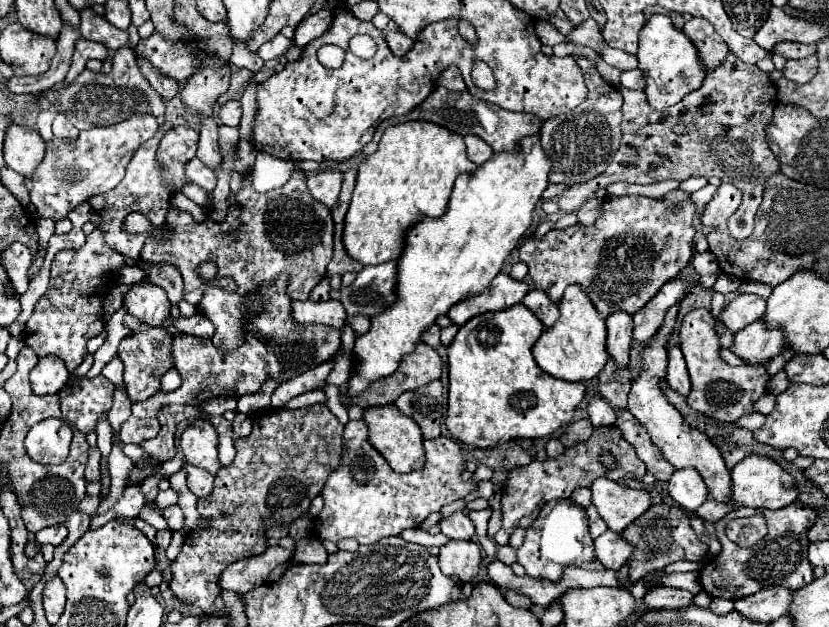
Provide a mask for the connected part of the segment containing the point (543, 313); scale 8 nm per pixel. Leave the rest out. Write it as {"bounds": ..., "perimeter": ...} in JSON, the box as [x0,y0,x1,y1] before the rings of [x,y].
{"bounds":[521,288,559,330],"perimeter":[[[531,288],[529,290],[529,294],[523,298],[523,302],[521,302],[525,308],[529,308],[539,320],[541,320],[541,324],[543,324],[543,328],[547,330],[549,326],[553,326],[553,322],[557,320],[557,314],[559,314],[559,310],[557,310],[557,306],[545,296],[545,292],[541,292],[539,288]]]}

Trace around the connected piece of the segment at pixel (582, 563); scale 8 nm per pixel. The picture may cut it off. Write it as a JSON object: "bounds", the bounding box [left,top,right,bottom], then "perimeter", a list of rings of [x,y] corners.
{"bounds":[515,500,605,582],"perimeter":[[[553,500],[545,504],[537,520],[527,528],[523,546],[515,552],[517,562],[525,568],[531,578],[547,578],[557,582],[567,566],[579,566],[583,570],[605,570],[593,560],[593,538],[587,528],[585,508],[571,500]]]}

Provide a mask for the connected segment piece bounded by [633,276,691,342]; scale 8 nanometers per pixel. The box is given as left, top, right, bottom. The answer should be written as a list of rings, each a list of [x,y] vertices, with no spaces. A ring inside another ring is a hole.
[[[677,276],[677,280],[665,284],[665,288],[661,288],[661,292],[657,292],[657,296],[649,304],[645,304],[645,308],[637,310],[633,314],[633,338],[637,342],[647,342],[661,326],[665,312],[687,294],[689,286],[689,280]]]

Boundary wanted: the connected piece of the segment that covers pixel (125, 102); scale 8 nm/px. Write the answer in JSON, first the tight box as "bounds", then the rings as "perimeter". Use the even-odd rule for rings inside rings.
{"bounds":[39,26,165,130],"perimeter":[[[129,26],[129,42],[115,52],[113,56],[113,70],[109,74],[83,70],[67,88],[51,88],[39,96],[39,108],[47,110],[49,104],[57,102],[57,112],[65,114],[67,120],[77,130],[89,130],[97,126],[111,126],[121,120],[127,120],[133,116],[133,112],[153,112],[153,116],[165,114],[165,102],[161,96],[149,86],[147,78],[141,74],[137,60],[135,60],[135,48],[139,42],[137,28]]]}

